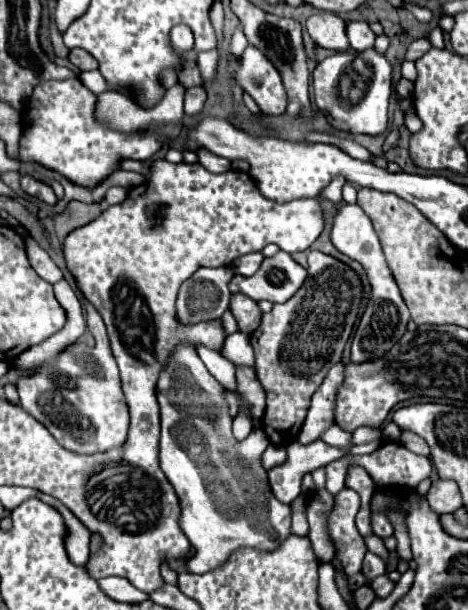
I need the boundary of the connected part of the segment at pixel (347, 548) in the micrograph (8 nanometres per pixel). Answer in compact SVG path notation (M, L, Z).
M342 489L334 495L334 507L328 515L328 535L334 543L334 561L340 563L346 575L362 571L362 559L366 553L364 539L360 537L354 517L360 509L360 497L352 489Z

